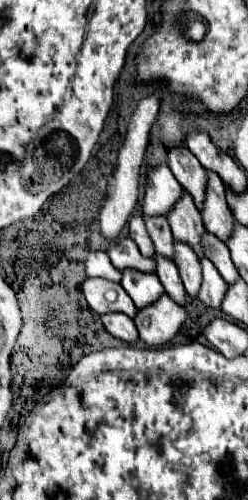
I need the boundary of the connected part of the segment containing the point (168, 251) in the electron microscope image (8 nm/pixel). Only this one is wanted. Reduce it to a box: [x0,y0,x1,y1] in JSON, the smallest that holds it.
[143,214,173,258]

